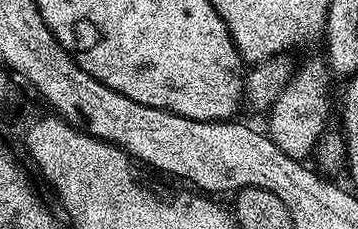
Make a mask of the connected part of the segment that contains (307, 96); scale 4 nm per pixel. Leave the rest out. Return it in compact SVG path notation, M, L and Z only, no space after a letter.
M318 59L303 69L301 66L268 110L268 136L276 143L276 147L280 147L280 151L284 151L284 155L305 162L317 149L319 137L328 129L326 92L330 89L330 81L332 82L332 74L325 60Z

